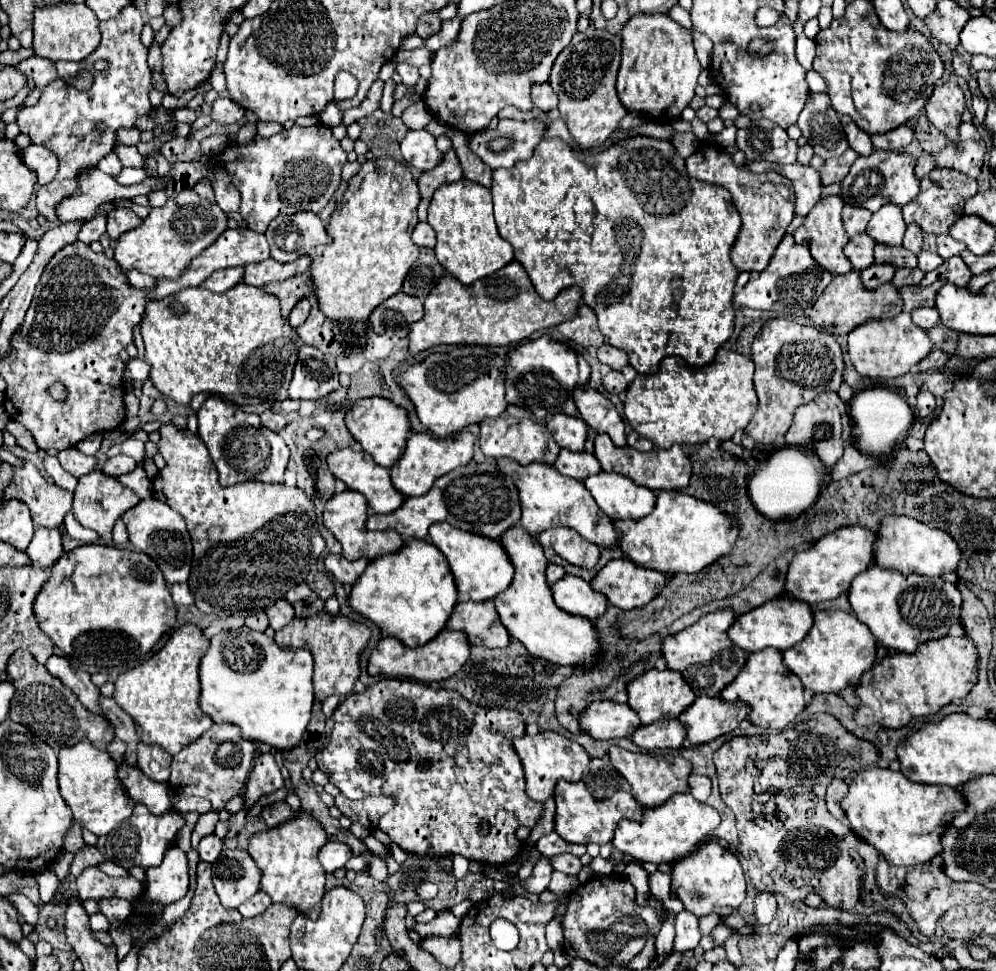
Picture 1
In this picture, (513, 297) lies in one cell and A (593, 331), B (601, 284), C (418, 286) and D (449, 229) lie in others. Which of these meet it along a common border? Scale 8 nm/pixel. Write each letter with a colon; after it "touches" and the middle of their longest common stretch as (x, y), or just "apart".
A: touches (571, 318)
B: touches (538, 293)
C: touches (435, 286)
D: touches (479, 278)

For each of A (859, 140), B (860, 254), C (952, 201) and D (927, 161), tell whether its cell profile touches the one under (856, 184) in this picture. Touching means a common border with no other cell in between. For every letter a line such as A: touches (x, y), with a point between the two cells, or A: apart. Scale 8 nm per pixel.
A: touches (866, 155)
B: apart
C: touches (915, 196)
D: touches (914, 170)

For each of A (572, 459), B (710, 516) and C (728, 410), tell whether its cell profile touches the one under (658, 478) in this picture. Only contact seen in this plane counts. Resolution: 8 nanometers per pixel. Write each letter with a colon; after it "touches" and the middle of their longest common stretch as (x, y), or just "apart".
A: touches (598, 461)
B: touches (673, 489)
C: touches (668, 447)

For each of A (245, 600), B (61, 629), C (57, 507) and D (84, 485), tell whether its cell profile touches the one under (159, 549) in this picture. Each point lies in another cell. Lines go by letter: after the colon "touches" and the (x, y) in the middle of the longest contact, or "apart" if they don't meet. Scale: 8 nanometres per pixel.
A: touches (185, 527)
B: touches (155, 563)
C: apart
D: touches (130, 507)

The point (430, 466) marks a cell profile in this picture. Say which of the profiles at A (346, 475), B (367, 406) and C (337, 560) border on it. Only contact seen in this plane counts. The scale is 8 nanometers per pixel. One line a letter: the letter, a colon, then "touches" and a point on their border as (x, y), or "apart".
A: touches (393, 486)
B: touches (402, 453)
C: apart

